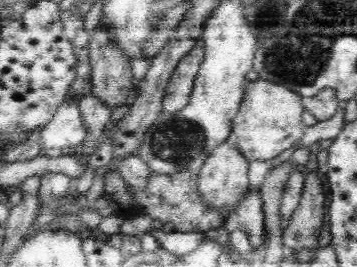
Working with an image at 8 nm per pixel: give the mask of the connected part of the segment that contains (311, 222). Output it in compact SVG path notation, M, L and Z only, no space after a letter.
M305 171L305 184L299 206L294 210L289 225L284 229L282 241L284 246L292 250L300 251L303 248L317 250L317 238L321 234L324 224L325 204L327 204L327 194L323 188L323 182L314 171Z

